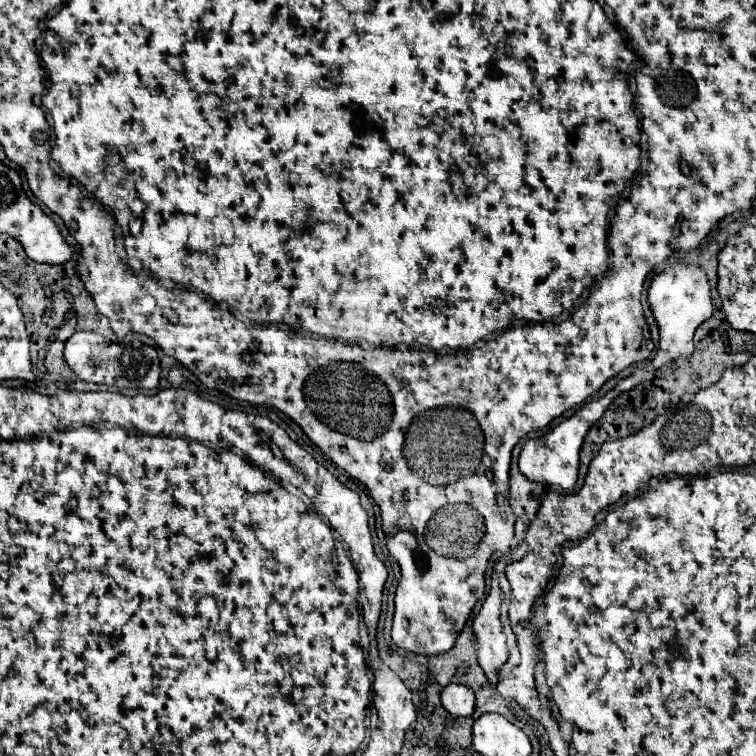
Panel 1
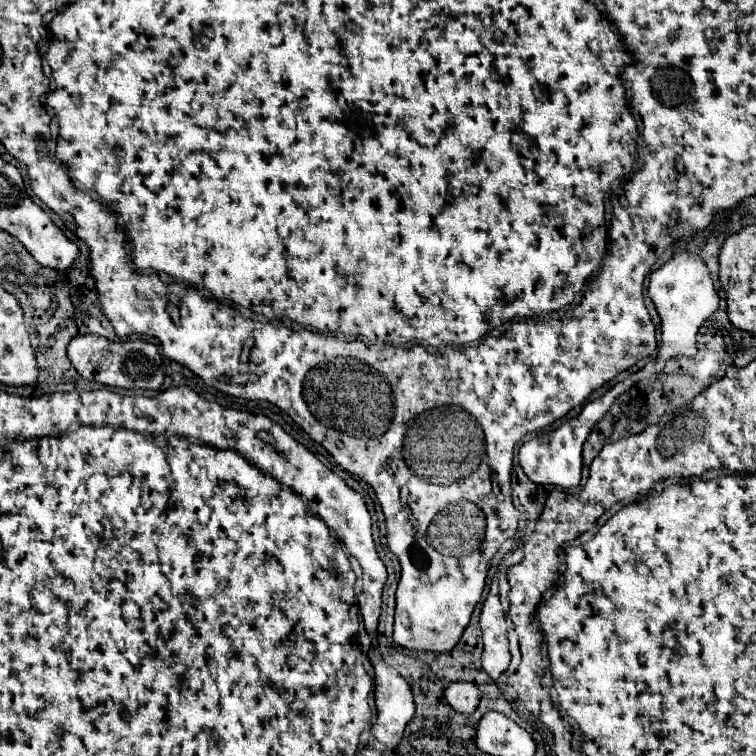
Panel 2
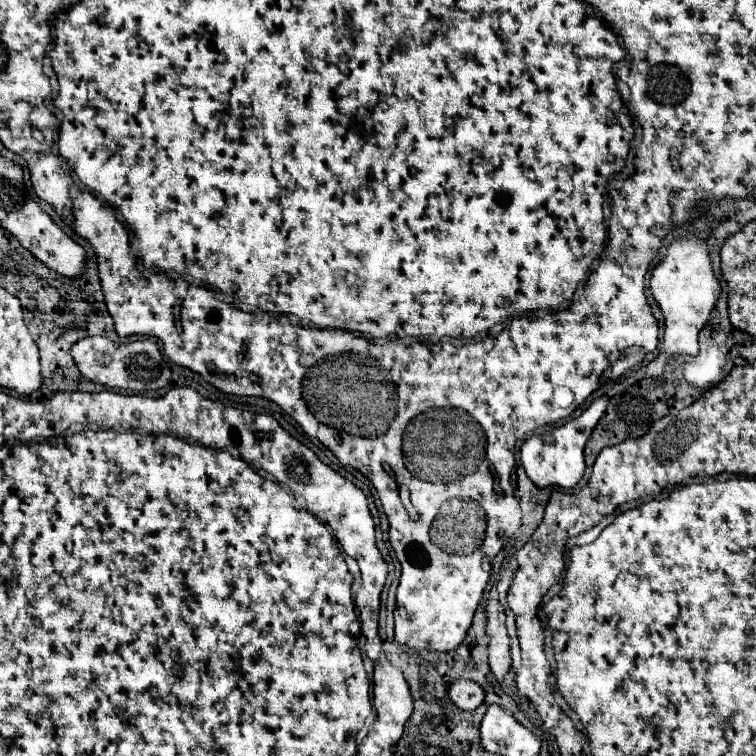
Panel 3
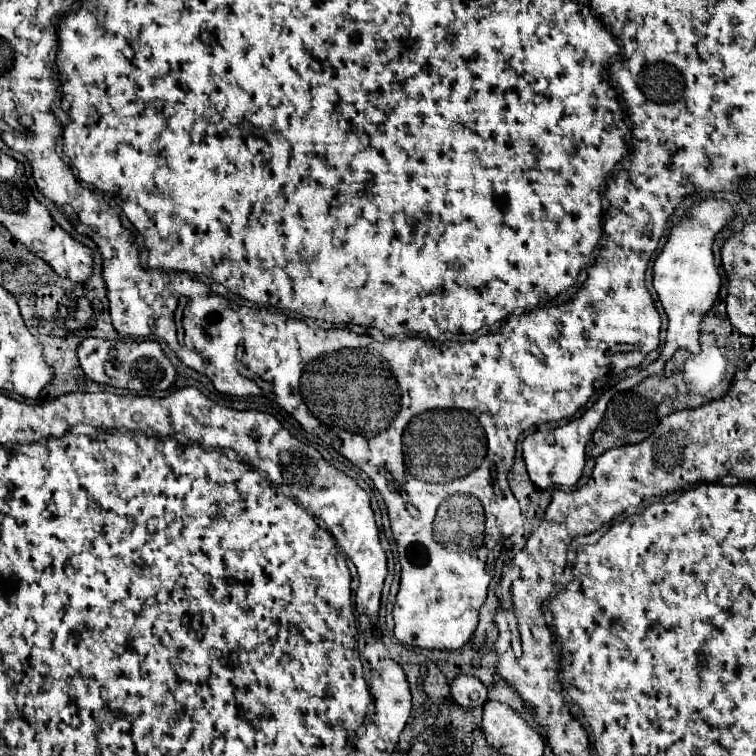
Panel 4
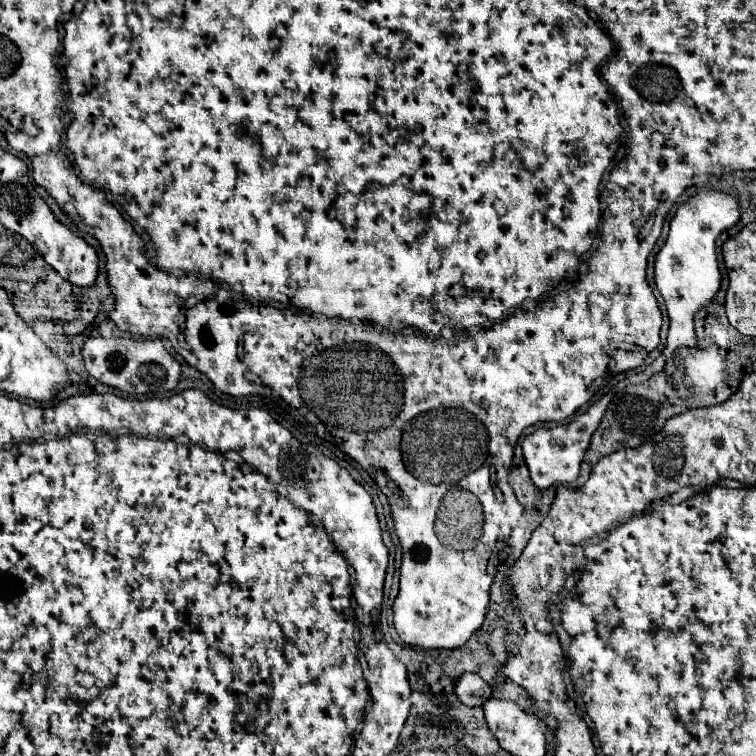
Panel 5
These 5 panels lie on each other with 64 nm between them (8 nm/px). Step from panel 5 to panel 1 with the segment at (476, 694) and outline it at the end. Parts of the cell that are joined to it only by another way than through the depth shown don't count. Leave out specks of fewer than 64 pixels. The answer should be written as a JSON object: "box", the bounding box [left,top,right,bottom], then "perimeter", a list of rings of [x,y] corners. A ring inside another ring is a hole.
{"box":[442,684,474,716],"perimeter":[[[448,684],[442,690],[442,706],[454,716],[470,716],[474,712],[474,690],[464,684]]]}

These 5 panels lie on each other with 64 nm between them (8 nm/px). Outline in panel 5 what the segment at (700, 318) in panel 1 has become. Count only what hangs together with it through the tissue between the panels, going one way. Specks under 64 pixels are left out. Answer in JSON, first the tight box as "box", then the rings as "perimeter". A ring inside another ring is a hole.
{"box":[656,190,740,358],"perimeter":[[[702,190],[682,202],[676,216],[670,220],[670,232],[656,256],[656,288],[666,300],[670,330],[662,358],[670,358],[678,346],[696,346],[694,314],[706,306],[720,290],[722,274],[718,270],[716,238],[740,220],[740,200],[734,194],[720,190]]]}

